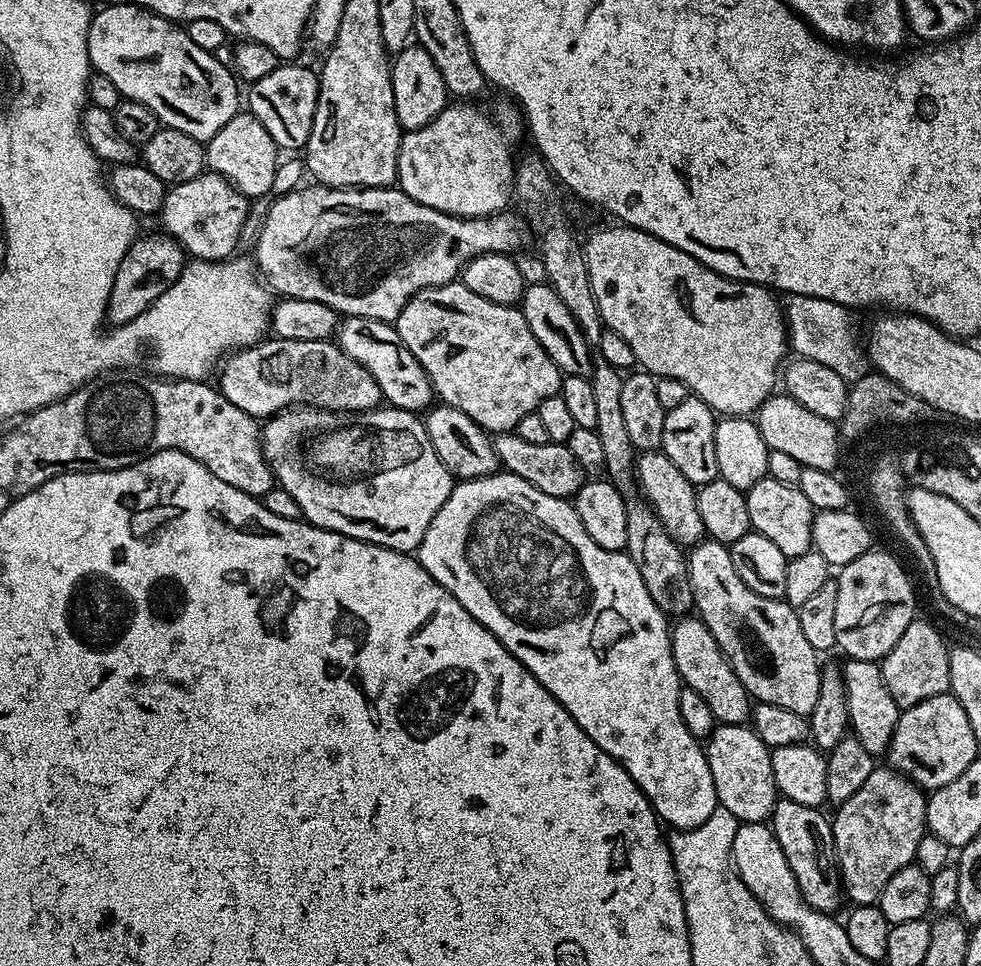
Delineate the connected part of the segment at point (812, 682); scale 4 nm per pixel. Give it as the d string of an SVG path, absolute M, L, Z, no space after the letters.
M705 538L687 553L695 615L710 630L710 634L714 634L714 642L718 642L722 654L730 662L734 674L738 674L742 686L746 686L753 701L782 706L785 710L794 710L794 714L802 714L806 718L818 702L821 657L814 646L806 642L802 626L798 622L797 609L791 608L783 599L762 598L762 594L754 594L754 590L750 590L750 586L746 586L742 578L738 578L738 570L734 570L728 549L727 544Z

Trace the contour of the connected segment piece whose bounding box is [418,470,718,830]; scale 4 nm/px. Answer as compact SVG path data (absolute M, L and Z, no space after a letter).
M503 470L496 471L493 476L483 476L482 478L474 478L473 480L460 480L459 483L453 487L450 498L446 498L446 502L442 502L442 510L438 510L438 514L434 514L434 522L430 522L430 526L426 530L426 534L420 543L418 559L420 565L424 567L454 598L458 598L460 605L462 605L462 607L464 607L483 628L490 630L490 634L494 634L500 639L500 645L502 645L518 663L524 665L524 667L532 673L534 679L540 683L569 714L571 714L574 718L574 722L578 722L578 726L581 730L587 734L602 751L620 761L621 766L630 774L630 778L634 778L636 785L642 789L644 797L652 803L652 809L655 810L657 817L659 817L667 827L669 824L669 829L683 830L685 828L697 828L698 826L702 826L702 822L706 822L706 818L710 818L710 814L714 814L714 810L718 806L716 791L714 790L714 774L710 774L708 758L705 749L702 747L701 741L697 739L697 737L692 736L690 730L686 730L686 722L682 722L682 714L678 710L682 681L678 674L678 670L674 666L669 617L656 605L654 598L650 598L650 590L646 590L646 582L642 582L642 574L638 574L638 566L634 566L634 562L628 557L627 551L615 552L614 550L602 550L602 546L598 546L598 542L594 542L594 538L590 538L590 534L586 534L586 526L582 526L582 522L578 518L575 507L573 507L568 500L559 500L550 494L542 494L542 490L530 486L530 482L518 478L513 472L505 472Z

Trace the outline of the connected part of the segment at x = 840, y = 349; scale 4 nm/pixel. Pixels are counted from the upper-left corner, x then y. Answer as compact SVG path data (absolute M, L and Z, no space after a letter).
M788 296L783 310L788 325L788 343L797 357L822 362L822 366L830 366L834 374L849 382L869 373L870 361L862 347L861 337L860 340L856 337L856 328L852 325L853 313L849 309L826 298Z

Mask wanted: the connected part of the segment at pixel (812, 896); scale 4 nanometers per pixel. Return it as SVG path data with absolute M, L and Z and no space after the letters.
M780 798L772 811L770 827L778 838L778 846L782 846L782 854L786 854L786 862L790 862L790 870L794 870L798 890L802 890L808 905L819 912L832 914L842 901L840 863L836 857L832 821L822 813L820 808Z

